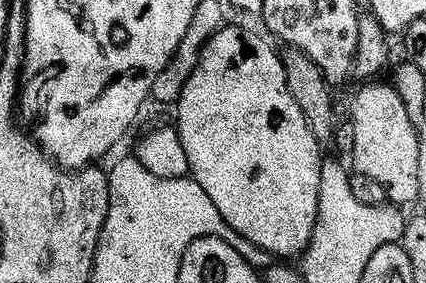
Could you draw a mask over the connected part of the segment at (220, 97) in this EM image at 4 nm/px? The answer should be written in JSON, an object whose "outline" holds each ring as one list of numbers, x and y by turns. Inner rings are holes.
{"outline":[[225,25,205,45,179,103,175,104,174,126,182,137,182,149,186,149,191,178,206,189,226,225,234,233,242,233,258,249,288,261,291,255,303,256,312,240,320,208,322,144,314,137,302,109,298,109,298,101,290,97,281,52,276,52,261,35,244,27]]}

